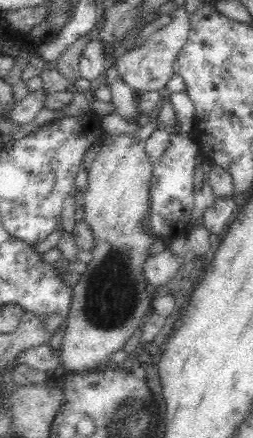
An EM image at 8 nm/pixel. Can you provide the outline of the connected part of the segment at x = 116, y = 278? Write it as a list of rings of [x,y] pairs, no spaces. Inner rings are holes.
[[[103,130],[98,142],[101,144],[97,157],[88,169],[88,183],[83,190],[84,221],[91,227],[95,237],[92,259],[87,263],[86,270],[81,274],[77,285],[72,289],[72,301],[66,320],[60,355],[60,374],[66,372],[90,371],[104,366],[111,354],[117,352],[131,334],[141,326],[152,309],[152,289],[144,277],[142,266],[148,260],[148,249],[156,241],[146,228],[149,212],[149,189],[152,181],[153,163],[145,154],[143,141],[137,141],[131,133],[109,135]]]

